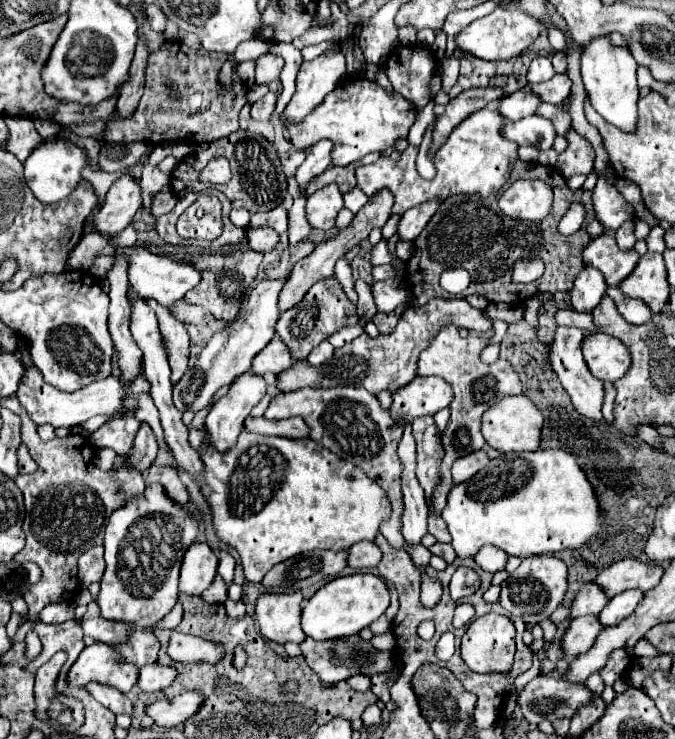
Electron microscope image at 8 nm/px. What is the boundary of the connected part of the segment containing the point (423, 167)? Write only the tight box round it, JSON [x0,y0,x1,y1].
[416,126,436,180]

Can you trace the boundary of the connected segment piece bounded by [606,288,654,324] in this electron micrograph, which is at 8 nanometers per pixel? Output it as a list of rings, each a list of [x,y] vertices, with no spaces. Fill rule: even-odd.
[[[608,288],[606,294],[616,302],[618,312],[630,324],[646,324],[646,320],[652,320],[654,312],[648,308],[648,304],[644,304],[644,300],[624,296],[624,292],[620,292],[620,288]]]

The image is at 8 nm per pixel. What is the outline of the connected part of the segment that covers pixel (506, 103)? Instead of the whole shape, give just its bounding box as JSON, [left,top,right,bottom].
[498,88,542,120]

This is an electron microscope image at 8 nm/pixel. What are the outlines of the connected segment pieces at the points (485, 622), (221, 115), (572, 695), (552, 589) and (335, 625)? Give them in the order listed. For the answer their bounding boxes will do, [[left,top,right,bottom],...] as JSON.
[[462,614,516,672],[104,40,248,144],[518,676,594,722],[500,554,568,624],[302,573,390,640]]

